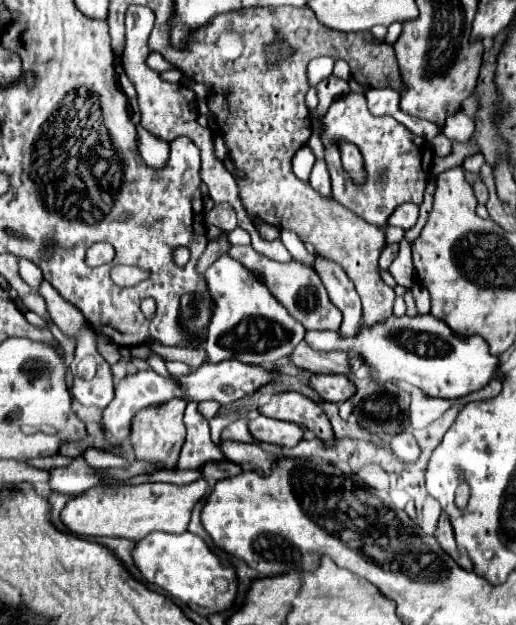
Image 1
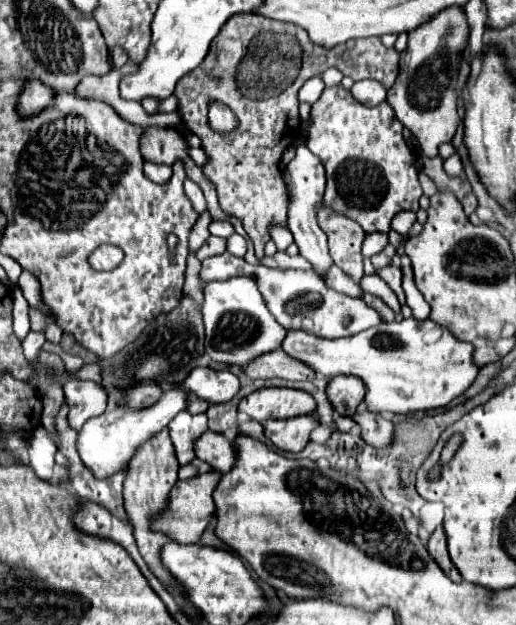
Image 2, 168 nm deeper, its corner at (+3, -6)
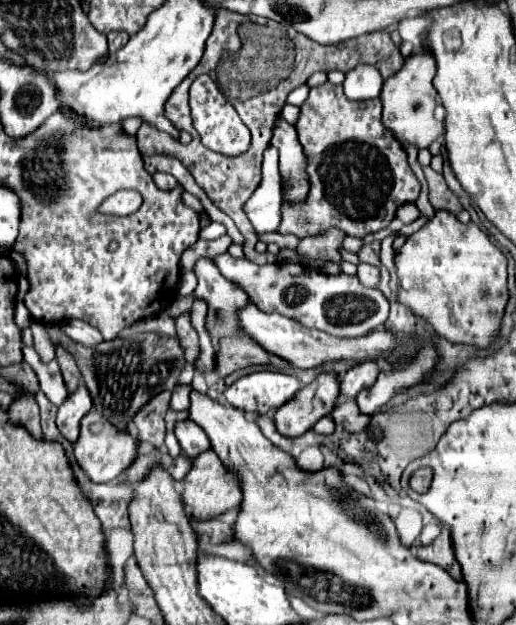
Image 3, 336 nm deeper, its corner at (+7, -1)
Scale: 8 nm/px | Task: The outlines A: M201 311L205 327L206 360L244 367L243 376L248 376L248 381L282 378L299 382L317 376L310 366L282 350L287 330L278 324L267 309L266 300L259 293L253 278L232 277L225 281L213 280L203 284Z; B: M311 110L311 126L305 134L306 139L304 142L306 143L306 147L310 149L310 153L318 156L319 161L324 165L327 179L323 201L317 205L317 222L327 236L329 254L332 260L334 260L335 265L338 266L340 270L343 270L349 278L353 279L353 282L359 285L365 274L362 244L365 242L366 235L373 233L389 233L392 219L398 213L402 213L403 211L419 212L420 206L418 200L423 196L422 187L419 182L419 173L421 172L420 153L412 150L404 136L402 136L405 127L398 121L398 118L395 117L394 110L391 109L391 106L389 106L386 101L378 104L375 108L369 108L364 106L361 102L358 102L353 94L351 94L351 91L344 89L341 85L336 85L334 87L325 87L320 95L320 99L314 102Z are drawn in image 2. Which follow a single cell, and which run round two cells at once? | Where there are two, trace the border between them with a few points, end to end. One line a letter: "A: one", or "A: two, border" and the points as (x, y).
A: two, border (281, 347), (259, 355), (244, 367)
B: two, border (322, 203), (328, 205), (335, 212), (353, 219), (366, 234)

